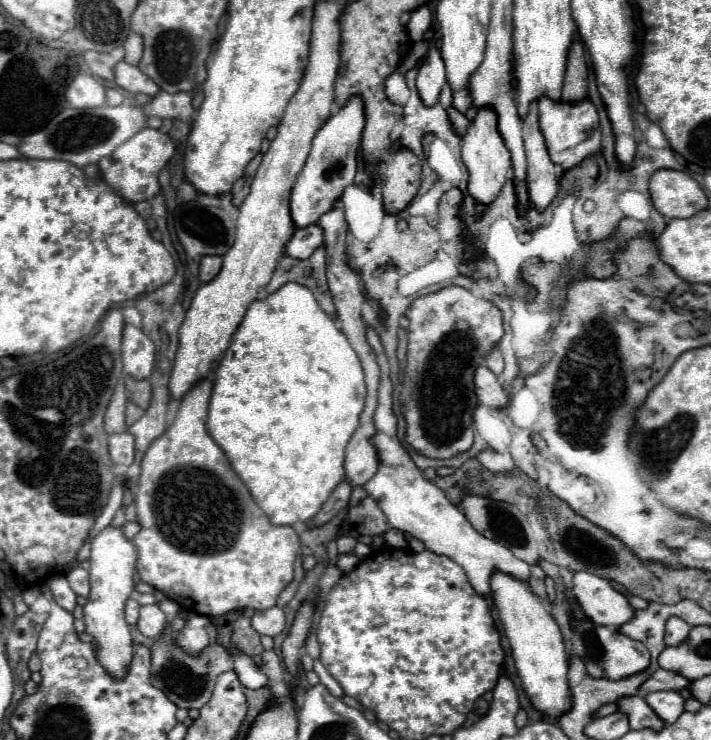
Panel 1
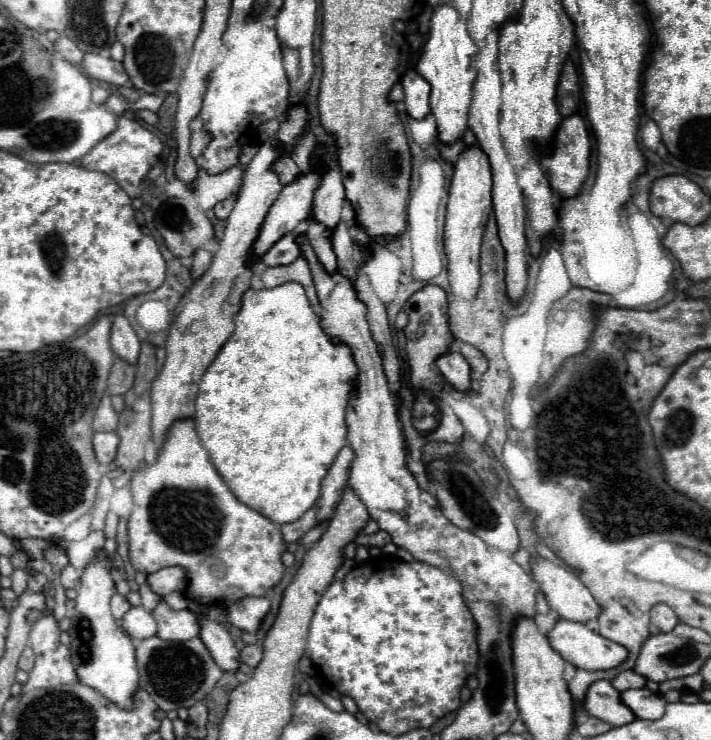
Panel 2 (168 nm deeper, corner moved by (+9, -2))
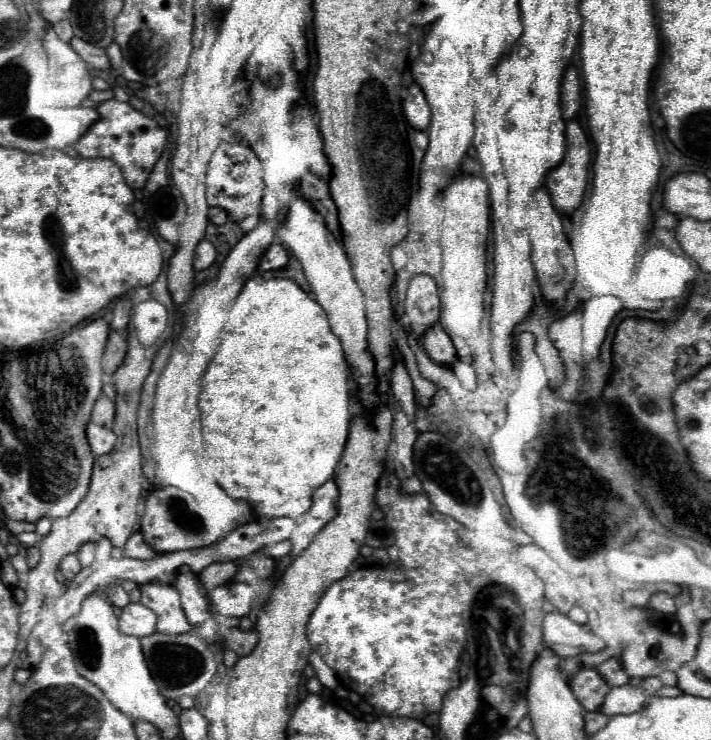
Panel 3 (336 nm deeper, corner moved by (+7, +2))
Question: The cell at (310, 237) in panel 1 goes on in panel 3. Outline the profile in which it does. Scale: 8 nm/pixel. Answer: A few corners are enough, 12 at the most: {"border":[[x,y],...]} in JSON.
{"border":[[273,243],[257,271],[275,271],[289,261],[287,249]]}

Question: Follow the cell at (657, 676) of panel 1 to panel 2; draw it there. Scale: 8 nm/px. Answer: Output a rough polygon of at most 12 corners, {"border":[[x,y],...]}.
{"border":[[623,671],[613,679],[617,691],[641,689],[647,679],[635,671]]}

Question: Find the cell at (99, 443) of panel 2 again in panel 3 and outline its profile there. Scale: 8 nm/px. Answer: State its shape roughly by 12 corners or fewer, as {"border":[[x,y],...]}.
{"border":[[89,423],[93,455],[107,455],[117,437],[111,429]]}

